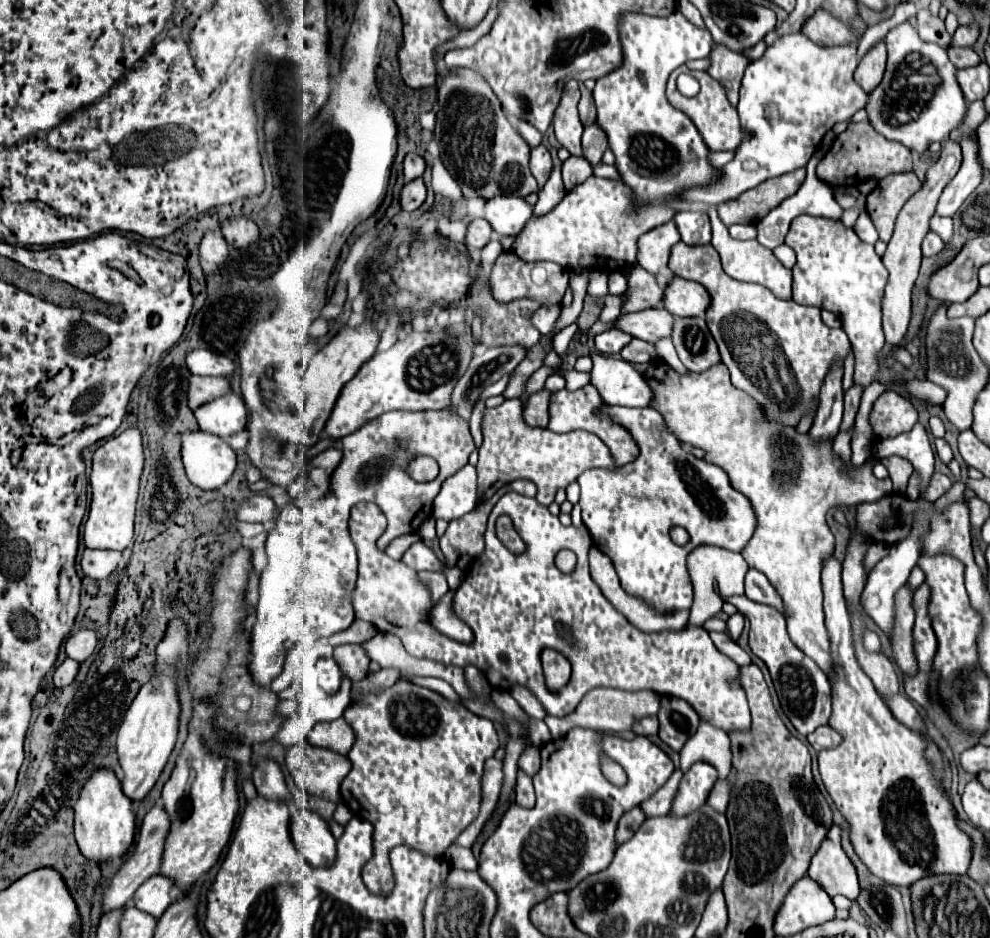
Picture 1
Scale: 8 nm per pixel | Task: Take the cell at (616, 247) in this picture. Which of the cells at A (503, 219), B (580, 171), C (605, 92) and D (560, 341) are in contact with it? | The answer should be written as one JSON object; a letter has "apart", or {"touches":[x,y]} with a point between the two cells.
{"A":{"touches":[524,227]},"B":{"touches":[580,183]},"C":{"touches":[631,191]},"D":"apart"}

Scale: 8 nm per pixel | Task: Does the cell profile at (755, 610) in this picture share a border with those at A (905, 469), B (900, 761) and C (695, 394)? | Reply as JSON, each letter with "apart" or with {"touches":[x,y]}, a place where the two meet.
{"A":"apart","B":{"touches":[831,693]},"C":{"touches":[802,650]}}

